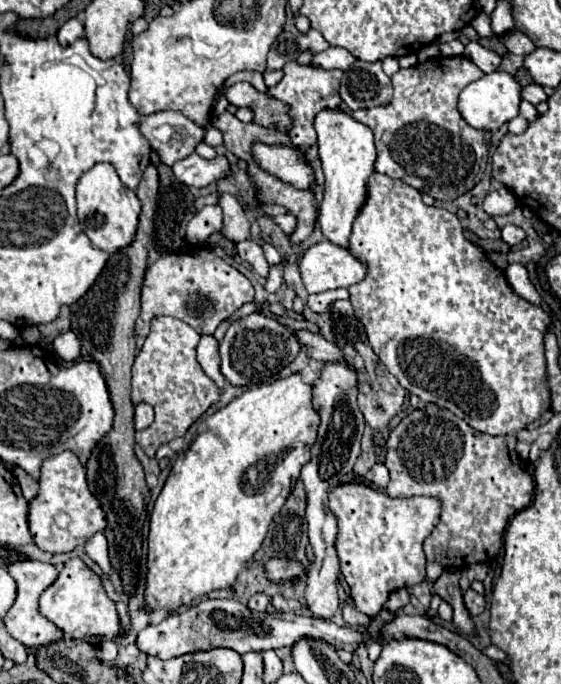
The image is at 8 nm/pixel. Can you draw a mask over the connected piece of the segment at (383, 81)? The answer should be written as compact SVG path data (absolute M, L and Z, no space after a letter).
M358 59L340 79L340 97L352 111L390 103L392 83L382 71L382 63L366 63Z

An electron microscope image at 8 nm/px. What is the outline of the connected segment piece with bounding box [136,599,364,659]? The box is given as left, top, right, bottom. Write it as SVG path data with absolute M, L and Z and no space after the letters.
M206 599L184 613L172 613L162 623L148 625L146 629L142 629L136 637L136 647L142 653L160 659L174 659L186 653L208 651L216 647L228 647L242 655L248 651L290 647L292 643L296 643L296 639L300 639L300 635L316 635L316 639L324 639L332 647L344 651L356 651L356 647L364 641L364 637L358 631L334 625L332 621L326 619L302 617L296 613L280 613L280 611L258 613L234 599Z

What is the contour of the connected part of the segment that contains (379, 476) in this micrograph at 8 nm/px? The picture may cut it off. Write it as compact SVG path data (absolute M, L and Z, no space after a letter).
M376 463L368 473L366 473L366 479L370 479L374 483L374 487L386 487L390 477L388 477L388 469L384 463Z

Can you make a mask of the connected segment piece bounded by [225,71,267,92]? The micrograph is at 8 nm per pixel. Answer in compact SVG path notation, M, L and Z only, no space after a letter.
M243 71L236 73L232 76L230 76L225 81L225 87L228 88L232 84L238 82L238 81L246 81L252 84L258 91L264 92L267 90L267 87L263 80L263 75L257 71Z

